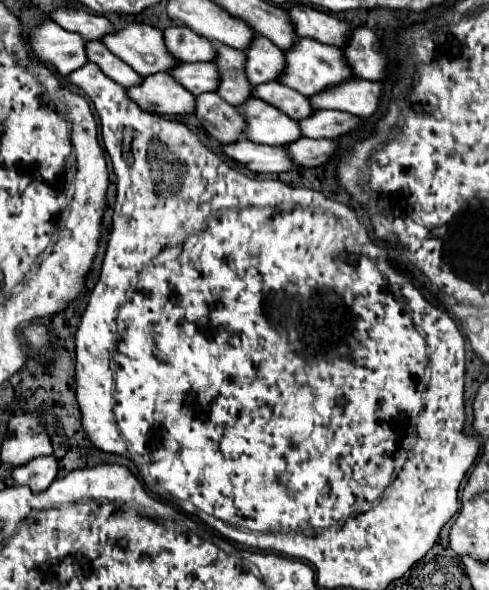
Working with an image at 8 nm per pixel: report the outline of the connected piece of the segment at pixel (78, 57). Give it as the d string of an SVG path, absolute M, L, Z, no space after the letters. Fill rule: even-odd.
M44 19L34 25L28 43L34 55L42 63L56 67L60 75L70 75L88 61L84 51L84 39L58 27L58 23L54 23L52 19Z

